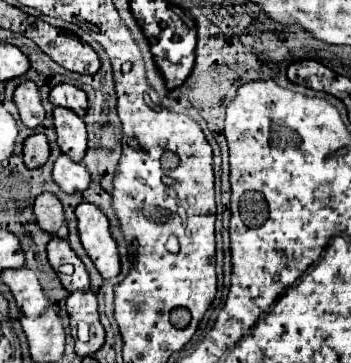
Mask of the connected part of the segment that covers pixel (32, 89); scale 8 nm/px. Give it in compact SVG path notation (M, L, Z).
M32 80L22 82L16 90L14 90L14 102L18 106L20 118L28 128L36 128L44 122L44 106L40 100L40 92L38 86Z

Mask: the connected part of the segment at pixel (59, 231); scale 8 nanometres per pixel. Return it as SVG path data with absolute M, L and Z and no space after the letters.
M42 192L34 202L34 214L42 230L60 238L68 236L68 222L64 216L62 202L52 192Z

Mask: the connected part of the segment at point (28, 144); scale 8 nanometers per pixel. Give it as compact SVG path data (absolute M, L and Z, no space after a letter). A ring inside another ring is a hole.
M34 134L24 142L24 164L28 168L40 168L50 156L50 144L44 134Z

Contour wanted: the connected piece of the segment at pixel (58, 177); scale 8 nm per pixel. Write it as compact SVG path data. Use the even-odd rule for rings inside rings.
M62 154L54 162L52 178L60 184L60 188L68 194L82 192L90 186L90 172L82 162L72 162L66 154Z

